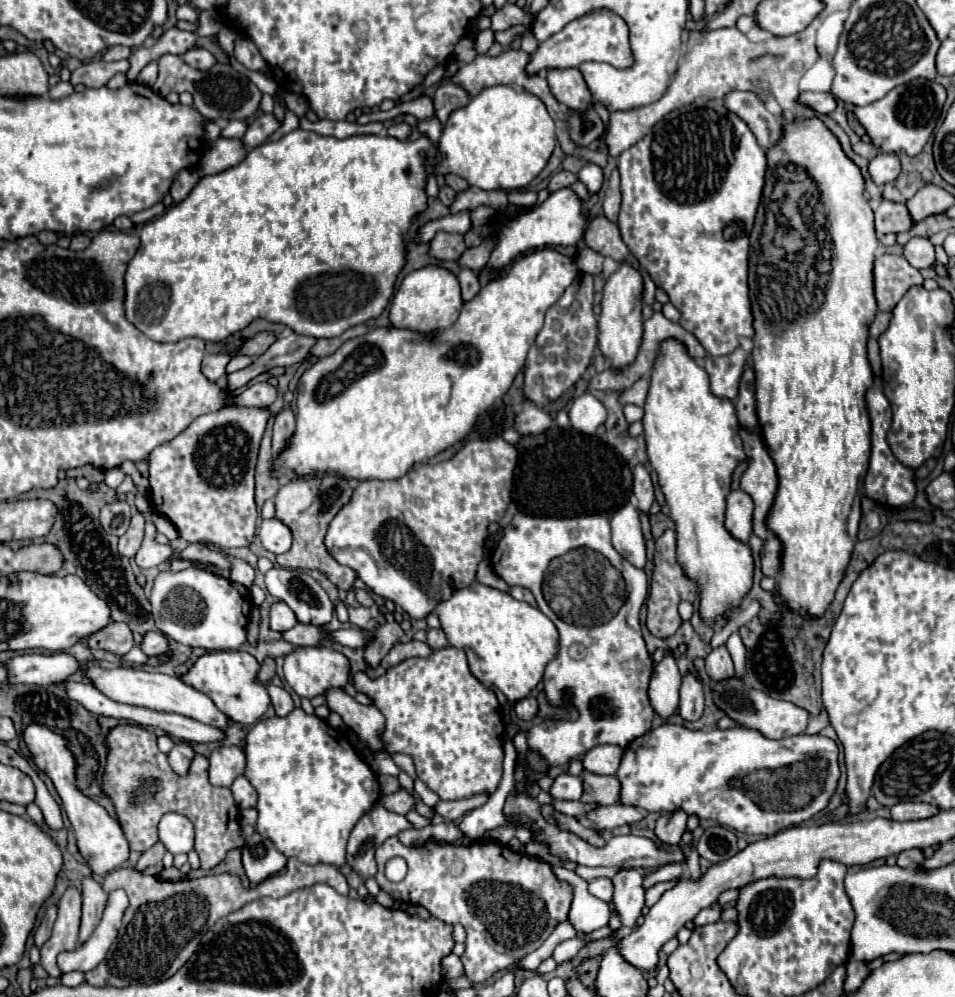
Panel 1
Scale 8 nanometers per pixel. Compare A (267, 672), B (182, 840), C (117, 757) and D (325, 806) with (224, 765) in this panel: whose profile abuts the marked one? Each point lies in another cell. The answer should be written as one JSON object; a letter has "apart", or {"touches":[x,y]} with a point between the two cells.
{"A":"apart","B":"apart","C":{"touches":[209,779]},"D":{"touches":[245,759]}}

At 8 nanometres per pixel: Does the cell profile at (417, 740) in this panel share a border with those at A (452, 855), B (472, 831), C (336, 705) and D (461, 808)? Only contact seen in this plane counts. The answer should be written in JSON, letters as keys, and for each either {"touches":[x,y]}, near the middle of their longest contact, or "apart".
{"A":"apart","B":{"touches":[502,773]},"C":{"touches":[383,727]},"D":{"touches":[465,797]}}

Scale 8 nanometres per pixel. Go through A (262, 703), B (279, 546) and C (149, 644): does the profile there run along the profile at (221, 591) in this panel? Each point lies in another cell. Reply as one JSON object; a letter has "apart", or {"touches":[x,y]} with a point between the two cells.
{"A":{"touches":[224,650]},"B":"apart","C":{"touches":[163,634]}}

